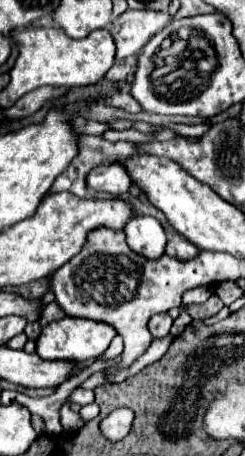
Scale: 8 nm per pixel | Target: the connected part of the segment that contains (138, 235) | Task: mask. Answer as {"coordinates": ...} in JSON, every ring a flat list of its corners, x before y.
{"coordinates":[[140,215,140,217,132,217,126,223,126,239,132,251,148,257,148,259,156,259,164,253,166,247,166,233,160,225,158,219,148,217,148,215]]}

